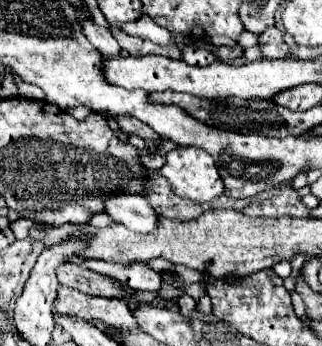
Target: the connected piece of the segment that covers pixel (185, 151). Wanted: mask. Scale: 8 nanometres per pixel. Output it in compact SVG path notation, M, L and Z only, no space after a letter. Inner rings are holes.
M184 145L172 149L158 173L170 181L178 195L198 203L208 203L224 193L212 155L200 147Z

